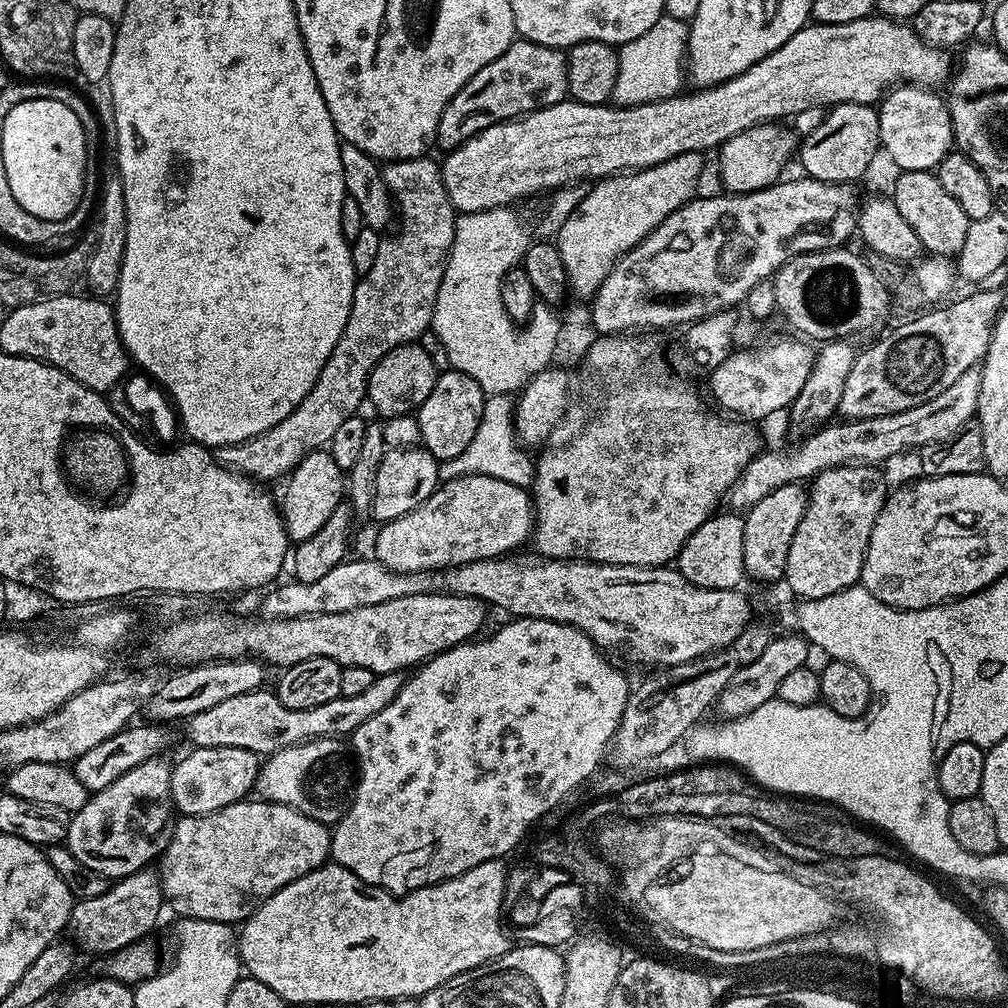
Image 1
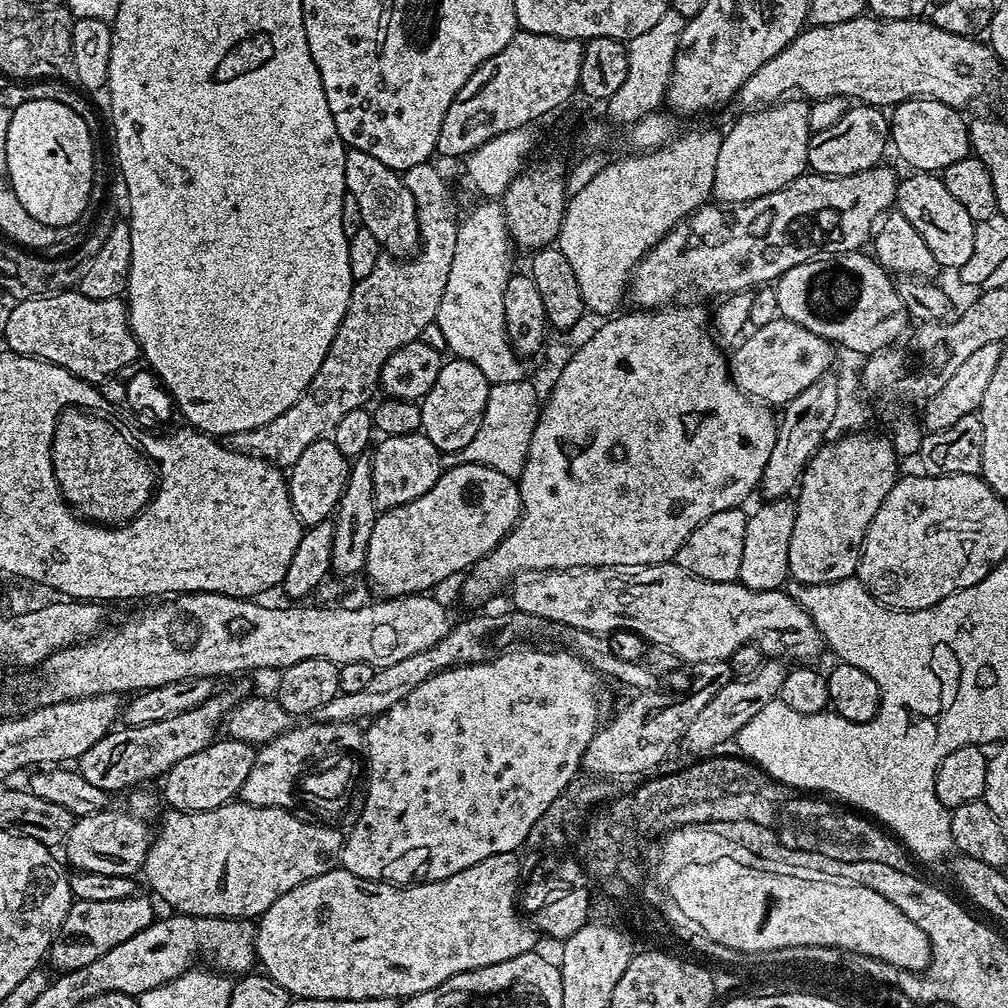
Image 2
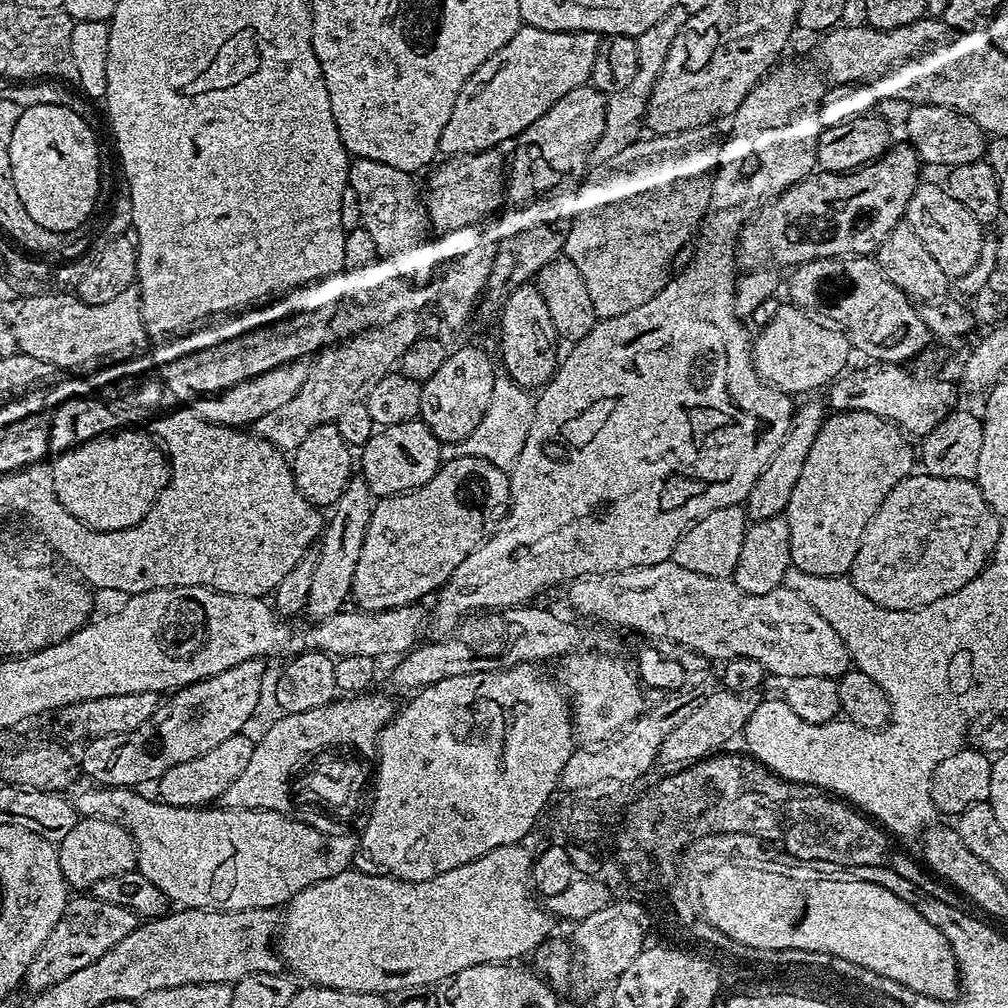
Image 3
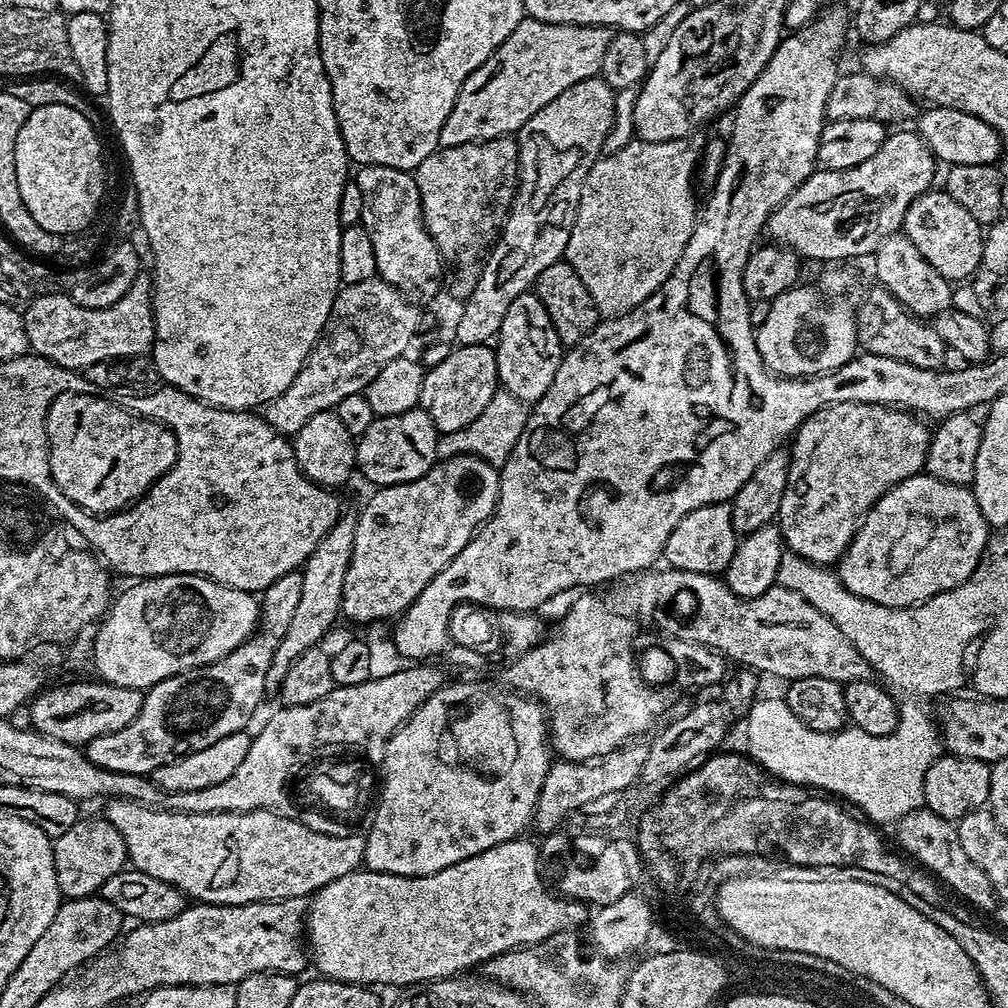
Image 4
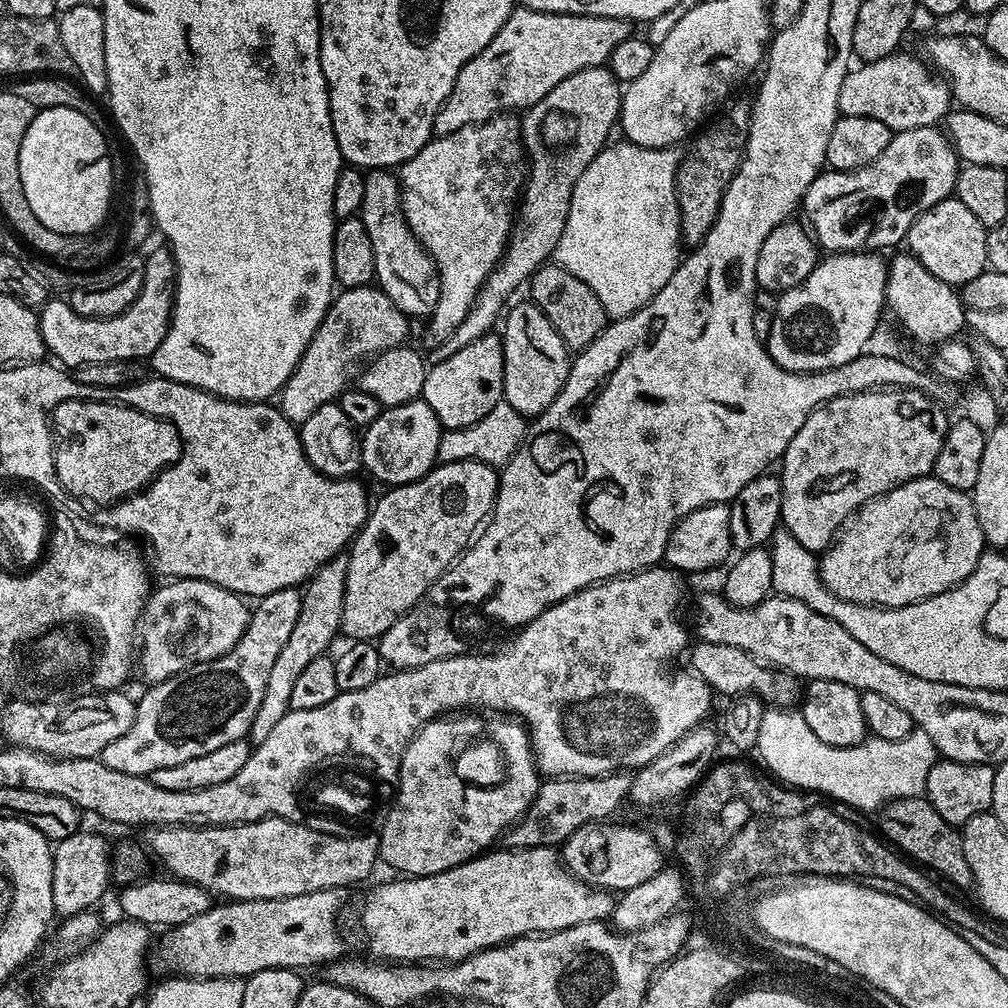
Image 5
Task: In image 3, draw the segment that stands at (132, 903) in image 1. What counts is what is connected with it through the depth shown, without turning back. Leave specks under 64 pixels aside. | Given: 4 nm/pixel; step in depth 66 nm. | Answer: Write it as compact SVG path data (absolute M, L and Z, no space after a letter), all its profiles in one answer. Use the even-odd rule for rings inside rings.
M80 894L69 899L62 918L58 918L58 926L50 930L50 938L42 942L38 954L28 967L23 983L28 984L29 993L37 994L45 991L55 983L69 978L84 966L89 966L102 957L112 947L122 942L128 934L134 931L138 918L124 906L114 906L113 903L96 900L91 894Z

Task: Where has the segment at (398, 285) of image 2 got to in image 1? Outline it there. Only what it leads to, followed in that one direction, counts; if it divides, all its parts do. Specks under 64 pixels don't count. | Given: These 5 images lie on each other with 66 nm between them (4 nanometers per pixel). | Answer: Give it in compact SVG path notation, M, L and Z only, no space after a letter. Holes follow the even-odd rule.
M425 154L413 160L394 160L383 165L384 181L392 194L395 211L398 213L400 229L393 240L381 239L378 246L378 258L374 258L374 266L363 273L356 281L354 298L350 306L350 318L346 318L346 330L342 330L342 338L338 338L338 346L330 354L326 366L318 374L318 382L302 398L299 406L278 426L270 426L262 434L250 438L241 444L231 444L215 449L216 462L229 468L232 472L241 472L257 482L269 482L287 477L296 463L307 452L323 449L332 439L334 430L346 422L346 418L357 415L360 403L365 403L368 394L368 379L375 364L395 347L419 341L423 332L432 327L435 299L438 298L438 288L442 283L443 272L446 270L451 244L454 242L457 210L450 202L444 185L444 174L439 163L431 160L431 155Z

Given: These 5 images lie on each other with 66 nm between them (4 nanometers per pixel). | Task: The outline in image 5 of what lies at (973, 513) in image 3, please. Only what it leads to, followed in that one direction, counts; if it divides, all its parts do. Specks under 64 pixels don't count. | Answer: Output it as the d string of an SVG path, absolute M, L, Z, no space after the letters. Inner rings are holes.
M929 474L917 480L906 482L886 494L876 496L874 499L866 501L865 504L861 504L859 512L851 517L850 523L837 535L834 543L824 549L818 563L822 582L838 598L855 604L870 604L877 608L901 608L902 606L910 606L919 600L930 598L934 594L942 594L946 589L961 584L974 570L978 558L985 550L984 535L978 526L978 518L972 505L971 495L954 490L950 486L946 486L946 482L937 480L935 475Z

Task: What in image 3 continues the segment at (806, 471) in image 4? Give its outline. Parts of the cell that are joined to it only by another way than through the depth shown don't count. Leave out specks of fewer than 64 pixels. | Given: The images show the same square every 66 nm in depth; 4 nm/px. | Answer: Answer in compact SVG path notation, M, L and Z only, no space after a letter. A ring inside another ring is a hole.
M836 412L825 419L822 430L818 430L814 444L810 446L810 454L806 454L806 462L802 462L802 475L798 478L794 491L790 493L790 502L786 509L786 519L790 526L790 558L793 568L802 570L806 574L831 576L833 578L844 578L851 573L852 563L858 554L860 539L870 522L870 518L874 518L874 514L878 510L878 506L882 506L886 494L890 494L890 490L894 490L894 486L898 486L898 482L902 482L907 476L913 475L914 448L913 445L911 448L908 443L910 443L909 437L901 432L891 420L884 420L882 417L869 412Z

